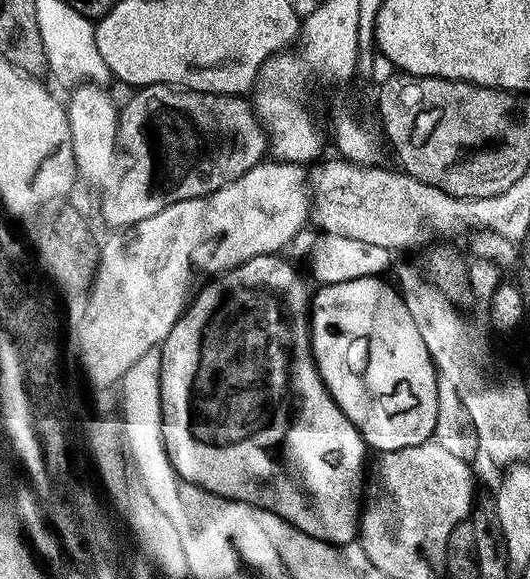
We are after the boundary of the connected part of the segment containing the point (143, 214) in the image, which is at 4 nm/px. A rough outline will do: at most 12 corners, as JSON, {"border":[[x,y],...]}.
{"border":[[147,84],[118,112],[128,151],[109,229],[261,163],[243,95]]}

